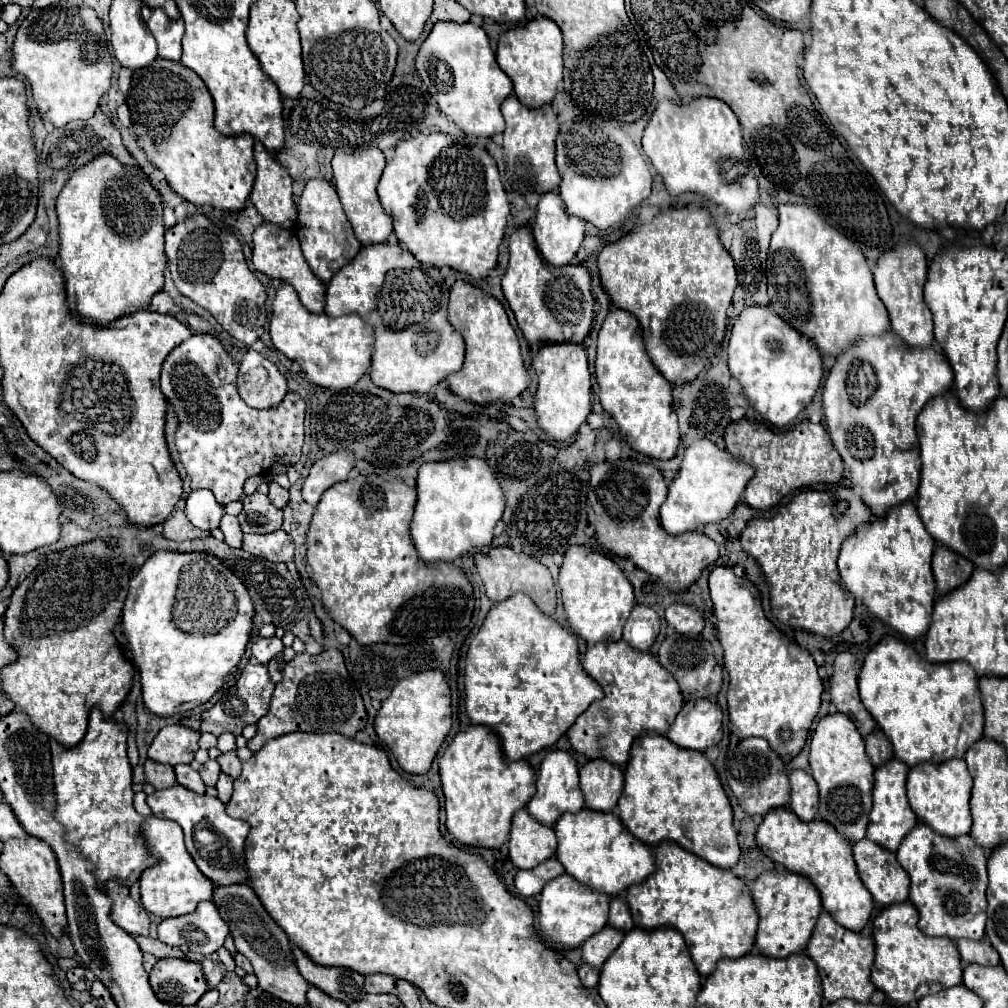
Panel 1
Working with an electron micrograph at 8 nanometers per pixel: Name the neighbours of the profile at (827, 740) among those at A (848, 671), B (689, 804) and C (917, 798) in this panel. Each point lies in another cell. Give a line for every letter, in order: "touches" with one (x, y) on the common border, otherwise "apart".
A: touches (853, 720)
B: apart
C: apart

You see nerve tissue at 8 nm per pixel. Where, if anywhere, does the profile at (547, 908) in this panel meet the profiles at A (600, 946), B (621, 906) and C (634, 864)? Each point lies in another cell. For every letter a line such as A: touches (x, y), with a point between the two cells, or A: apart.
A: touches (592, 935)
B: touches (608, 910)
C: touches (587, 885)

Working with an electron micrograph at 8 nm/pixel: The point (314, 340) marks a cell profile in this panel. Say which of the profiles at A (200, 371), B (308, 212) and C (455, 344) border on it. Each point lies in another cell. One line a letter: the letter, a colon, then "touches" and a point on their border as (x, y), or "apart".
A: apart
B: apart
C: touches (367, 322)

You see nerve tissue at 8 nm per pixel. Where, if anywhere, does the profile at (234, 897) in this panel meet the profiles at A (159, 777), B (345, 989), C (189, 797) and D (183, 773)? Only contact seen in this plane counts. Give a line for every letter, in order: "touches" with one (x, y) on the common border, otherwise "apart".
A: apart
B: touches (298, 966)
C: touches (232, 884)
D: apart

